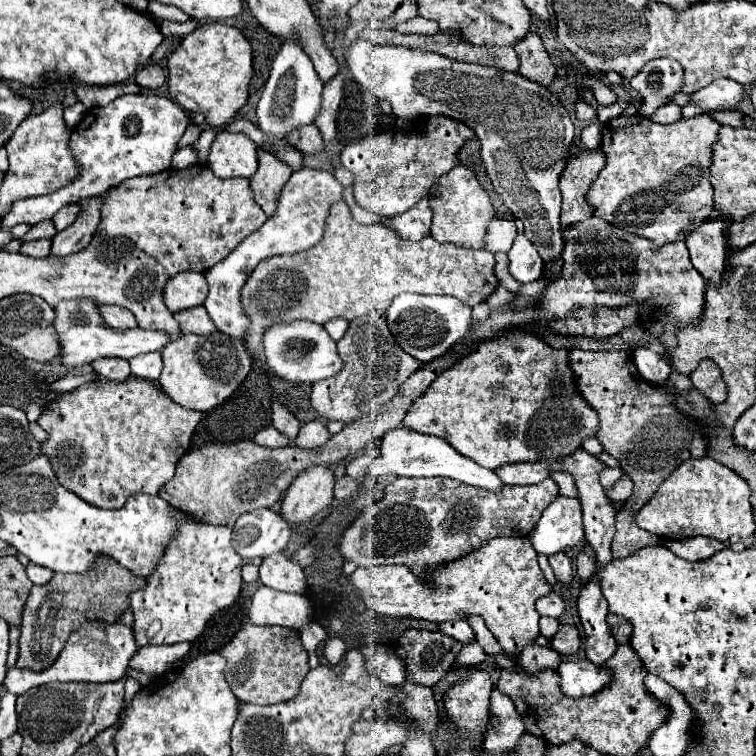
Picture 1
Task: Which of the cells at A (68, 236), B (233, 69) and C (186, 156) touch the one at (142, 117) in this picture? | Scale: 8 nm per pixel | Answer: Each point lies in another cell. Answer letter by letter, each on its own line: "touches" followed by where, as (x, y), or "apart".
A: touches (90, 197)
B: touches (179, 105)
C: touches (172, 157)

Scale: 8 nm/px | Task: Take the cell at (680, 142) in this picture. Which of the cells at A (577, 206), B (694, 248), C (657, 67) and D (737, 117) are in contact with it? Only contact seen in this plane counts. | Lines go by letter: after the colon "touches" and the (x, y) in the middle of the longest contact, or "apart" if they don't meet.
A: touches (593, 181)
B: touches (697, 226)
C: touches (643, 115)
D: touches (714, 119)

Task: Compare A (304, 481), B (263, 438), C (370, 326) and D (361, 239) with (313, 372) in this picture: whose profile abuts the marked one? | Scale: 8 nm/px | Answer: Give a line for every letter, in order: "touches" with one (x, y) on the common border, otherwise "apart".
A: apart
B: apart
C: touches (338, 371)
D: touches (280, 323)

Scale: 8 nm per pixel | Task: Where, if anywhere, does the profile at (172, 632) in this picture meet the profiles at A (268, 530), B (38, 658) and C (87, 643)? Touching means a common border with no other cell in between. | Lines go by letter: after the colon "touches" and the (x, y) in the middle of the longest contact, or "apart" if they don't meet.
A: touches (233, 547)
B: touches (133, 591)
C: touches (134, 637)

